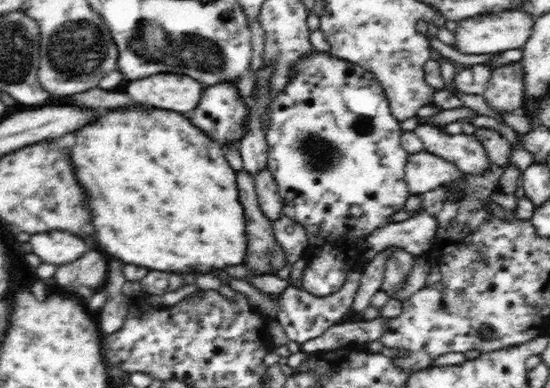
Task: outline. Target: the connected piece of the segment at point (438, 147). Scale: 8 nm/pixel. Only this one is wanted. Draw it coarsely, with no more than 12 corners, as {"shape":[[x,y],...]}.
{"shape":[[434,125],[414,132],[425,151],[461,173],[489,170],[485,147],[474,134],[450,135]]}

